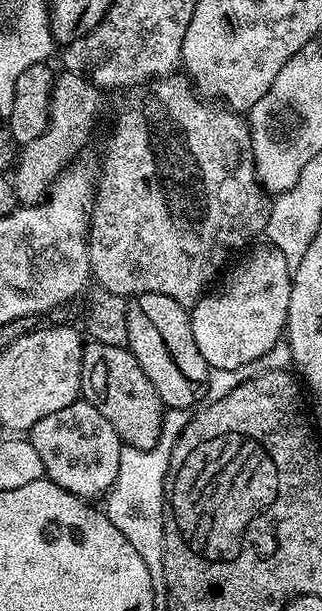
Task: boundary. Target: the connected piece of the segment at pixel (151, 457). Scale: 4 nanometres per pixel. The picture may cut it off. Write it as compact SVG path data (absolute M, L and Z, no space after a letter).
M167 409L163 415L163 430L151 449L138 449L124 445L121 463L117 467L117 479L105 495L105 512L109 523L129 539L137 555L149 567L149 579L153 579L153 591L164 592L163 584L163 522L165 520L165 498L167 496L167 468L171 452L178 443L181 431L191 422L192 414L185 409Z

